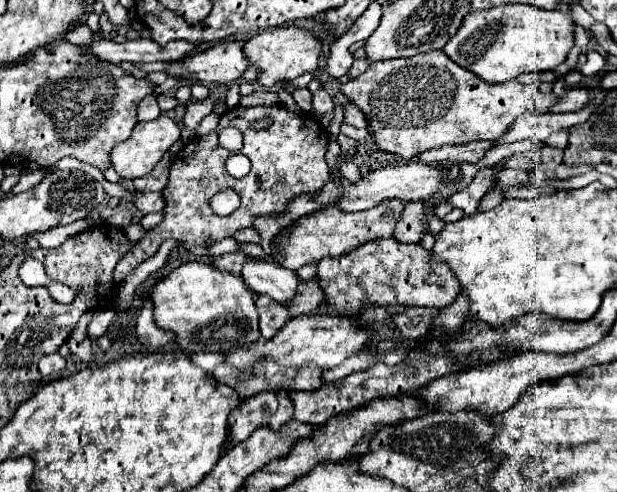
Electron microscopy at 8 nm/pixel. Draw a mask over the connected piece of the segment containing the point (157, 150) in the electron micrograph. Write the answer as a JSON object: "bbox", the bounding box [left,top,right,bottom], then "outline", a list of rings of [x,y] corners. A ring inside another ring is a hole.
{"bbox":[112,115,180,179],"outline":[[[160,115],[156,117],[154,121],[148,121],[148,123],[138,123],[134,129],[132,129],[132,135],[122,141],[120,145],[116,145],[112,149],[112,167],[116,169],[116,173],[122,177],[122,179],[136,179],[136,177],[144,177],[148,175],[154,165],[162,159],[162,155],[172,147],[174,141],[180,139],[180,127],[176,125],[176,121],[168,115]]]}

